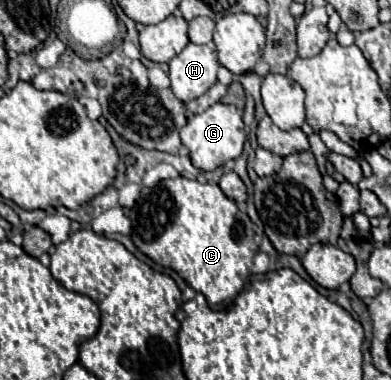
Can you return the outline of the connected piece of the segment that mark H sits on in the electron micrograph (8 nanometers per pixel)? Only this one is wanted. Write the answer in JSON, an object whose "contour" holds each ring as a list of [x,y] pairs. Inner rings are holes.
{"contour":[[[188,43],[168,65],[172,93],[184,103],[204,95],[216,83],[216,71],[220,67],[216,51],[210,45],[196,43]]]}

